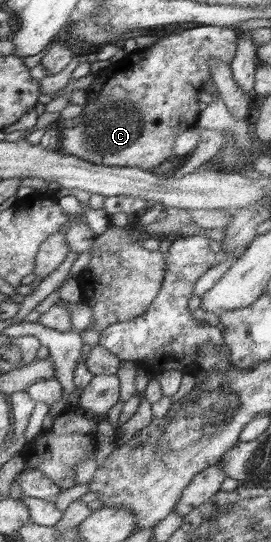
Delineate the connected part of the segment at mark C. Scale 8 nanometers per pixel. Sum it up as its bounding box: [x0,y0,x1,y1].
[59,26,240,171]

